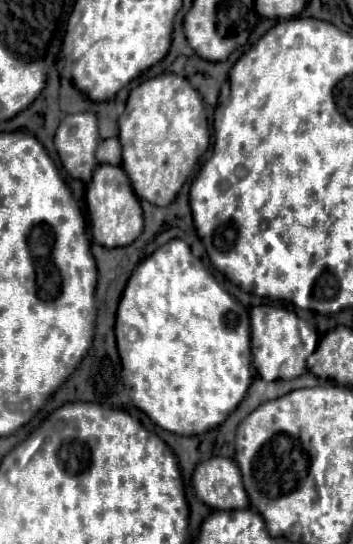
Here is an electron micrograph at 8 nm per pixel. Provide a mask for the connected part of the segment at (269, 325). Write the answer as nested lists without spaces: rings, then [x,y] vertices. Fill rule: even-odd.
[[[275,305],[253,307],[250,313],[253,367],[265,381],[291,381],[307,371],[306,360],[319,343],[317,330],[293,311]]]

